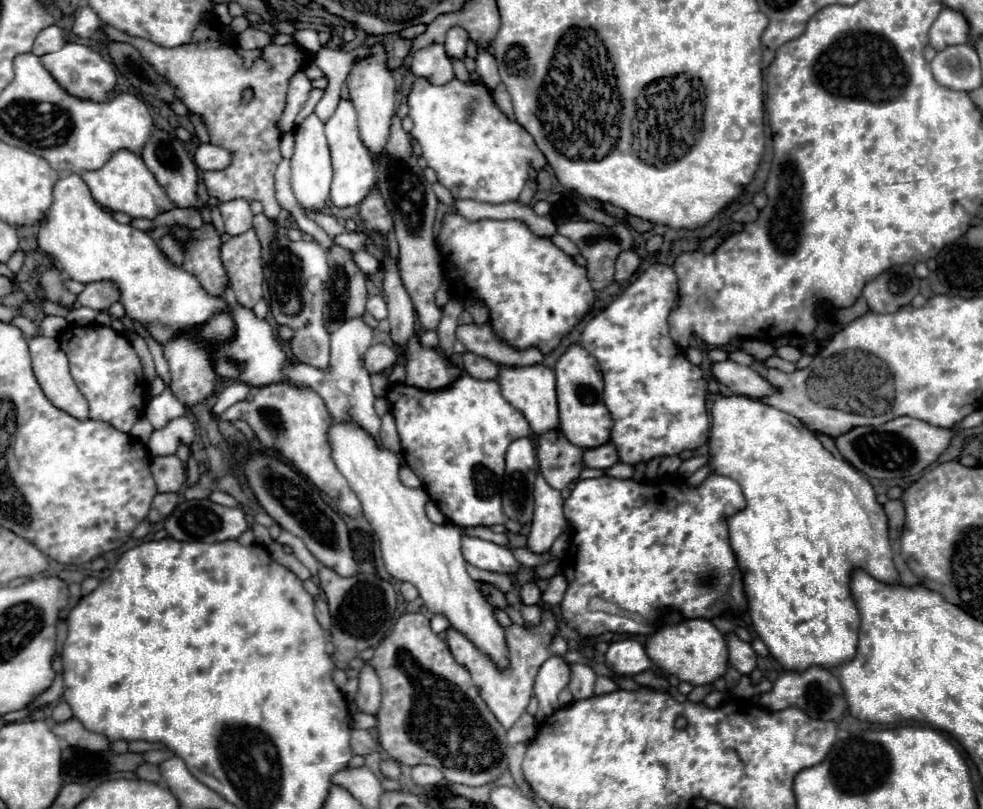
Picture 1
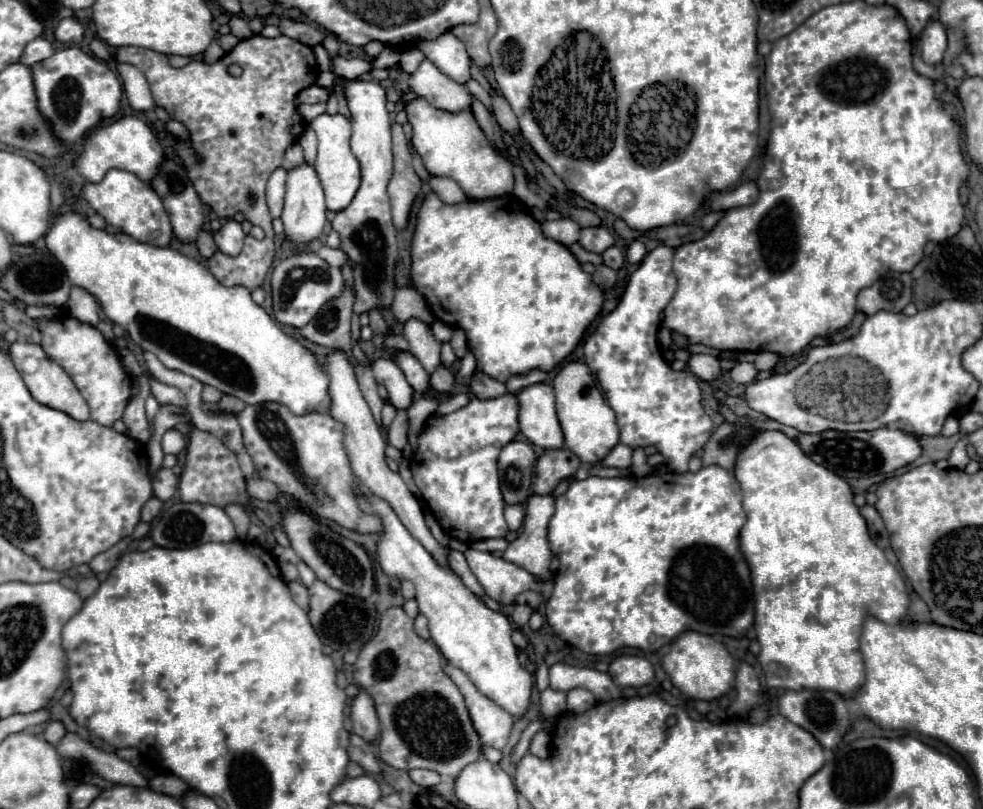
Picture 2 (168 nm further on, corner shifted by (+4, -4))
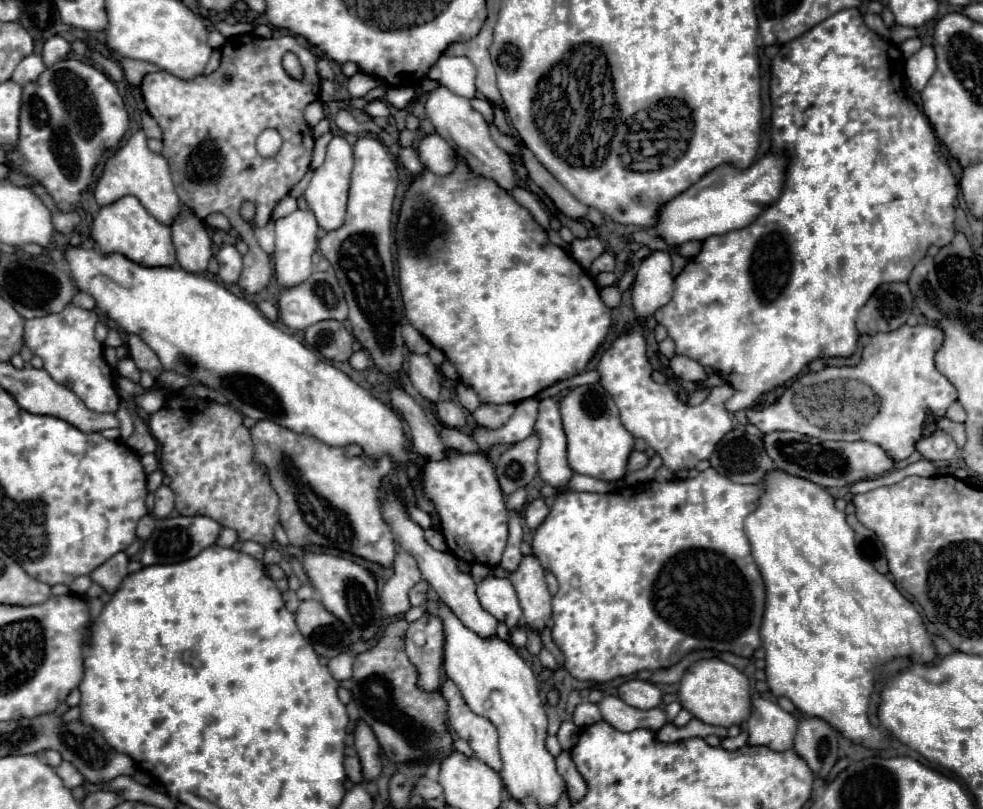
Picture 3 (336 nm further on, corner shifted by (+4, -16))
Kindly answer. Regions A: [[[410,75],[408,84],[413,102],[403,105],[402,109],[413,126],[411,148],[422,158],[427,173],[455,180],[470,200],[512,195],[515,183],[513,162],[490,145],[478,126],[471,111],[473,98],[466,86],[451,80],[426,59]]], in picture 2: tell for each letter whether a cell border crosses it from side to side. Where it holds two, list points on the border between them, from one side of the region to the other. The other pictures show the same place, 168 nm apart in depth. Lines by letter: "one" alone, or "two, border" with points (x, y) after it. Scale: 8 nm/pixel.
A: two, border (413, 96), (423, 97), (433, 106), (452, 113), (467, 108), (470, 109)

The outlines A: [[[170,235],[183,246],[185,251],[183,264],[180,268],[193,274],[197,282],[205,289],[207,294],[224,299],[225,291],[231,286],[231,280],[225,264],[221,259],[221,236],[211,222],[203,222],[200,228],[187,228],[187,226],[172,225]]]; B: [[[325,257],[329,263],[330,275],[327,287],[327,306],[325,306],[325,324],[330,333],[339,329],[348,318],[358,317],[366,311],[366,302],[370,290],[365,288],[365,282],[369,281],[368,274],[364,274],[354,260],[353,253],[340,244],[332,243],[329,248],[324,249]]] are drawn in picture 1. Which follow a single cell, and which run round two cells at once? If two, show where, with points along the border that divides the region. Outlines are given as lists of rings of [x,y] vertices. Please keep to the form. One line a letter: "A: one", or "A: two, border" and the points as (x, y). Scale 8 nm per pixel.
A: one
B: one

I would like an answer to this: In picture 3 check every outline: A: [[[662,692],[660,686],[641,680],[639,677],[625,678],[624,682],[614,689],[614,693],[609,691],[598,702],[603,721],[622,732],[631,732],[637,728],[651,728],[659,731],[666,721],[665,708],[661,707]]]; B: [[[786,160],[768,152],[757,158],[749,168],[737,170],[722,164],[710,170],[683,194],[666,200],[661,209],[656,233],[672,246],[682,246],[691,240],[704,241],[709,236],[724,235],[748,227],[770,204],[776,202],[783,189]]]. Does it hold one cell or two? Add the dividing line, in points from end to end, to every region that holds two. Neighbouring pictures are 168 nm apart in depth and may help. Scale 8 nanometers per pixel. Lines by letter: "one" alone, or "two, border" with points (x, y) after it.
A: two, border (613, 693), (634, 707), (646, 710), (655, 706), (660, 707)
B: one

